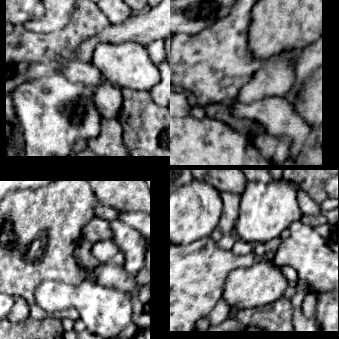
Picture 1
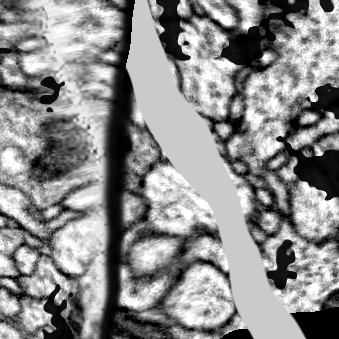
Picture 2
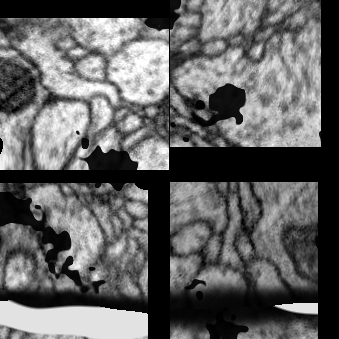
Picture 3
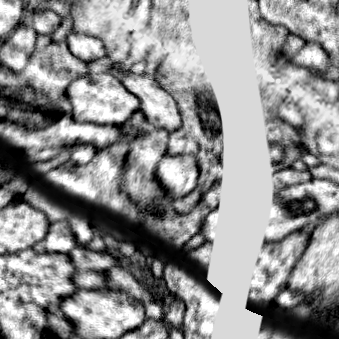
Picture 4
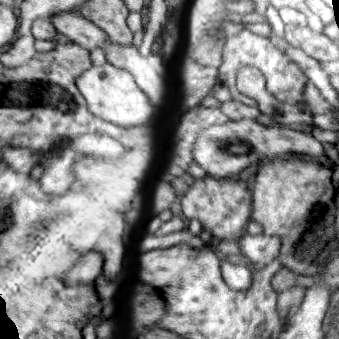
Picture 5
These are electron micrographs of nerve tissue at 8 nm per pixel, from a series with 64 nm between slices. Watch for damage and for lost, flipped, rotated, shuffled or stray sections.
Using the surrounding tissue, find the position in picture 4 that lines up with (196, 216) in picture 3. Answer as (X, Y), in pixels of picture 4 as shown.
(99, 38)

